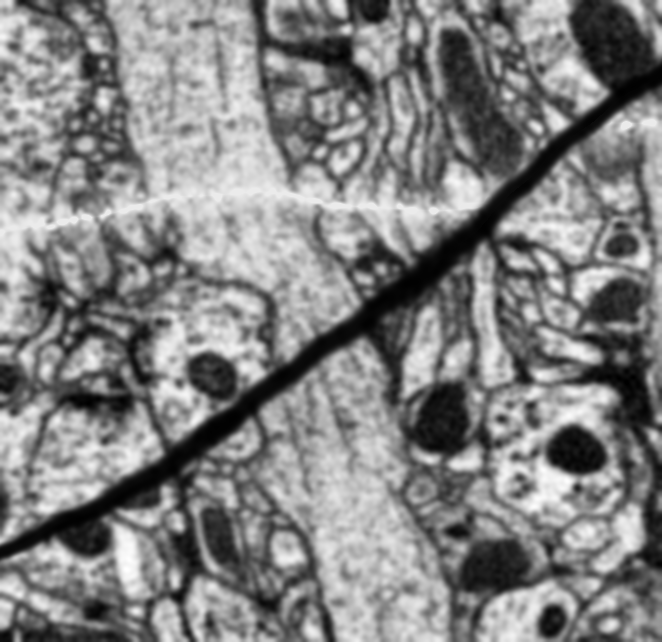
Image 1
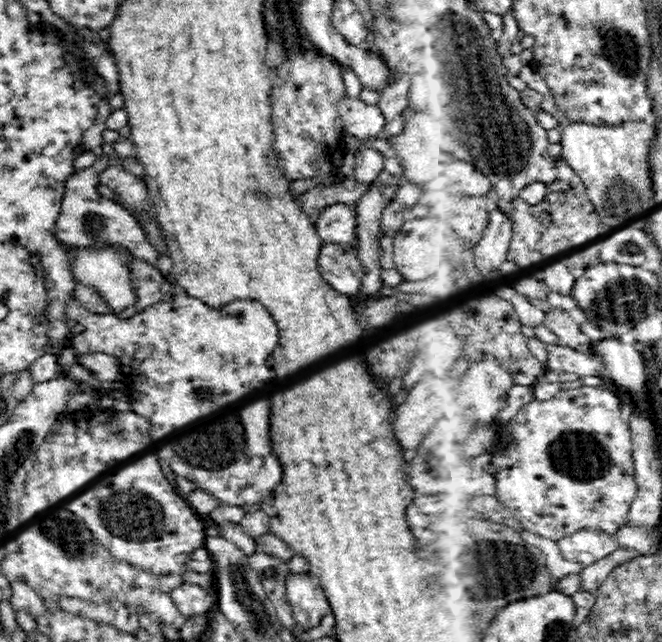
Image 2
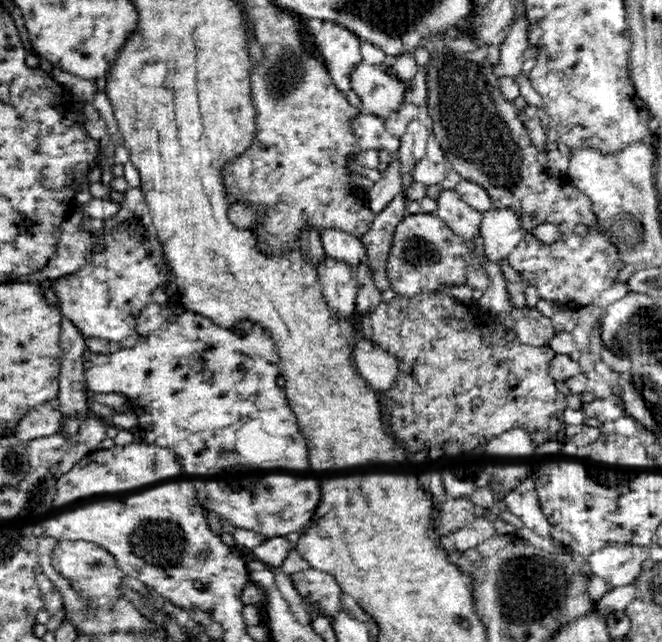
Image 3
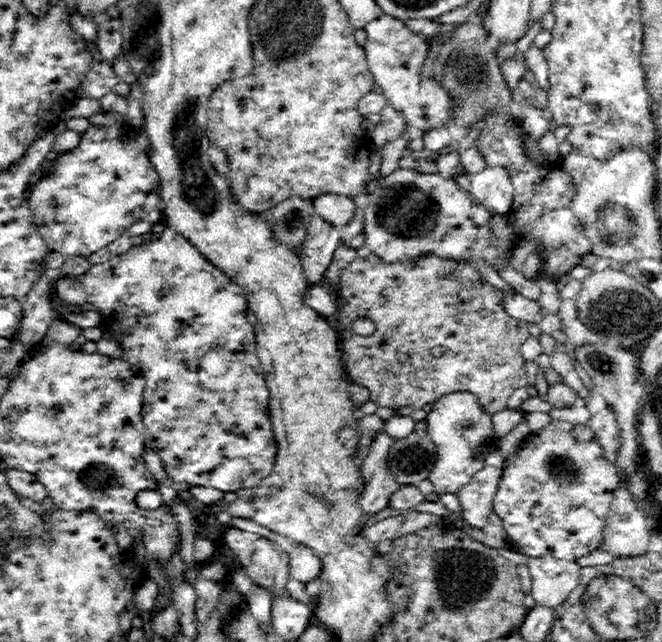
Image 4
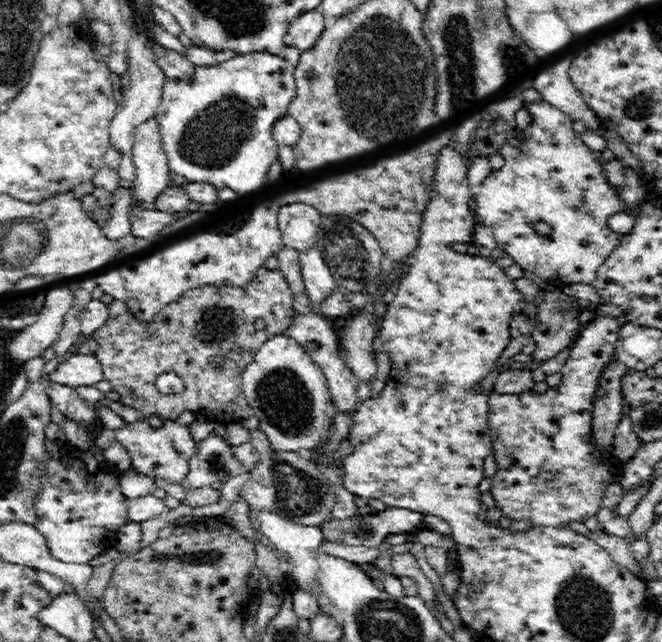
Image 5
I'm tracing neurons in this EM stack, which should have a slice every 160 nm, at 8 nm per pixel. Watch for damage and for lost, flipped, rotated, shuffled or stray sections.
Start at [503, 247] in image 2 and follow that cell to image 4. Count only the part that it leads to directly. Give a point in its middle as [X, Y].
[494, 187]

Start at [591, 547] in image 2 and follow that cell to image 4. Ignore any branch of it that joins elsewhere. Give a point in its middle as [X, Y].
[553, 580]

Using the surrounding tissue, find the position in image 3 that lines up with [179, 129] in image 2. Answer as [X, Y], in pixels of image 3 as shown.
[173, 155]

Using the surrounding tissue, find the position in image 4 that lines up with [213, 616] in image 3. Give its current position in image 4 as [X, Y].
[147, 557]

